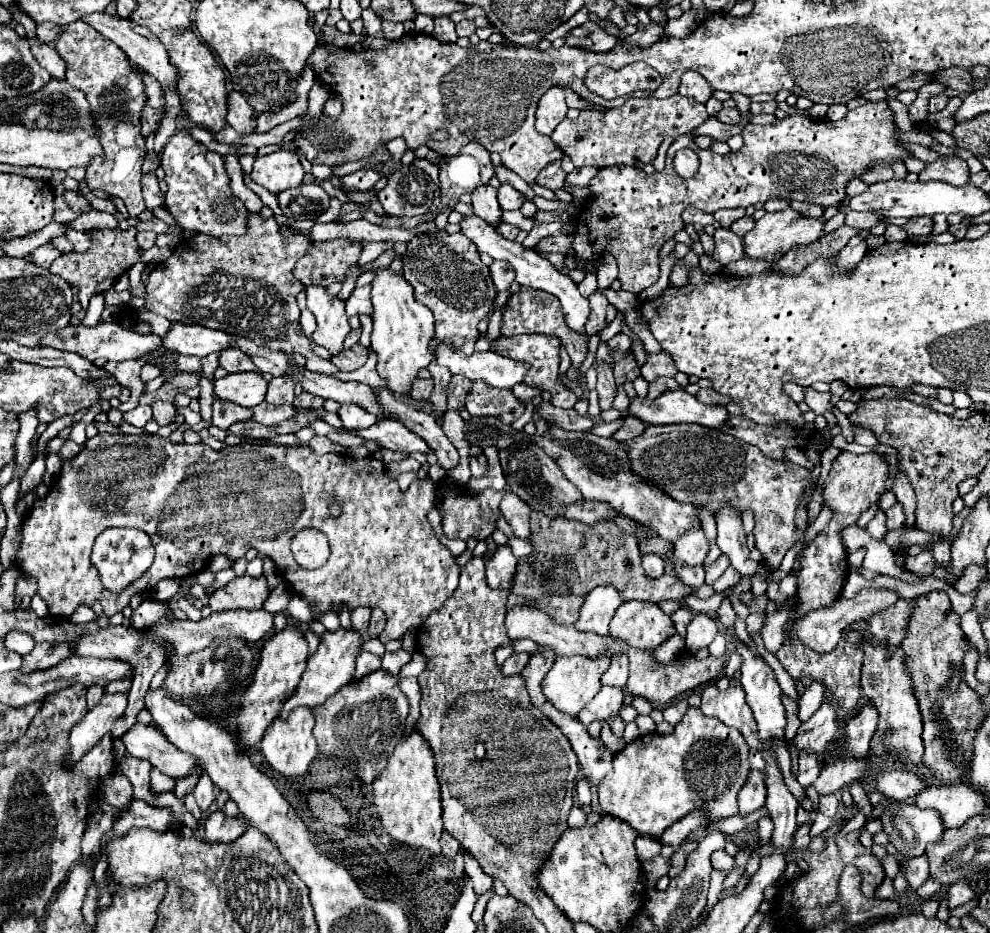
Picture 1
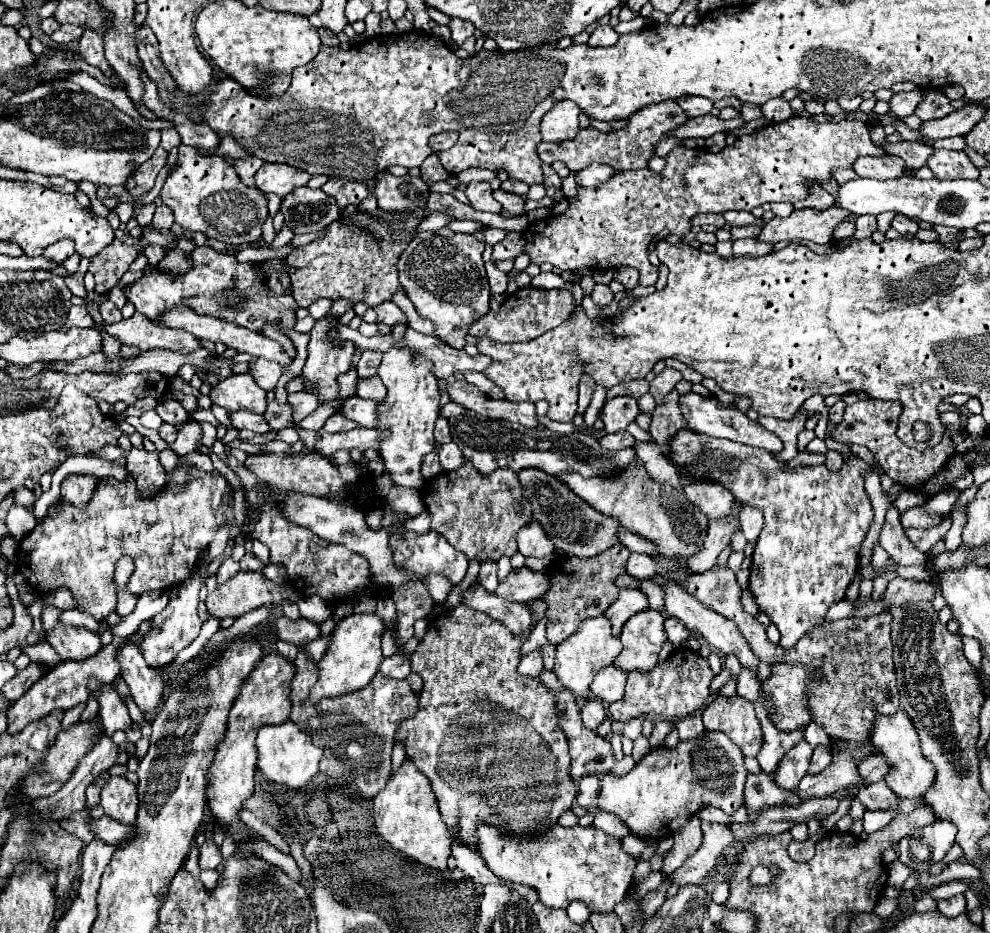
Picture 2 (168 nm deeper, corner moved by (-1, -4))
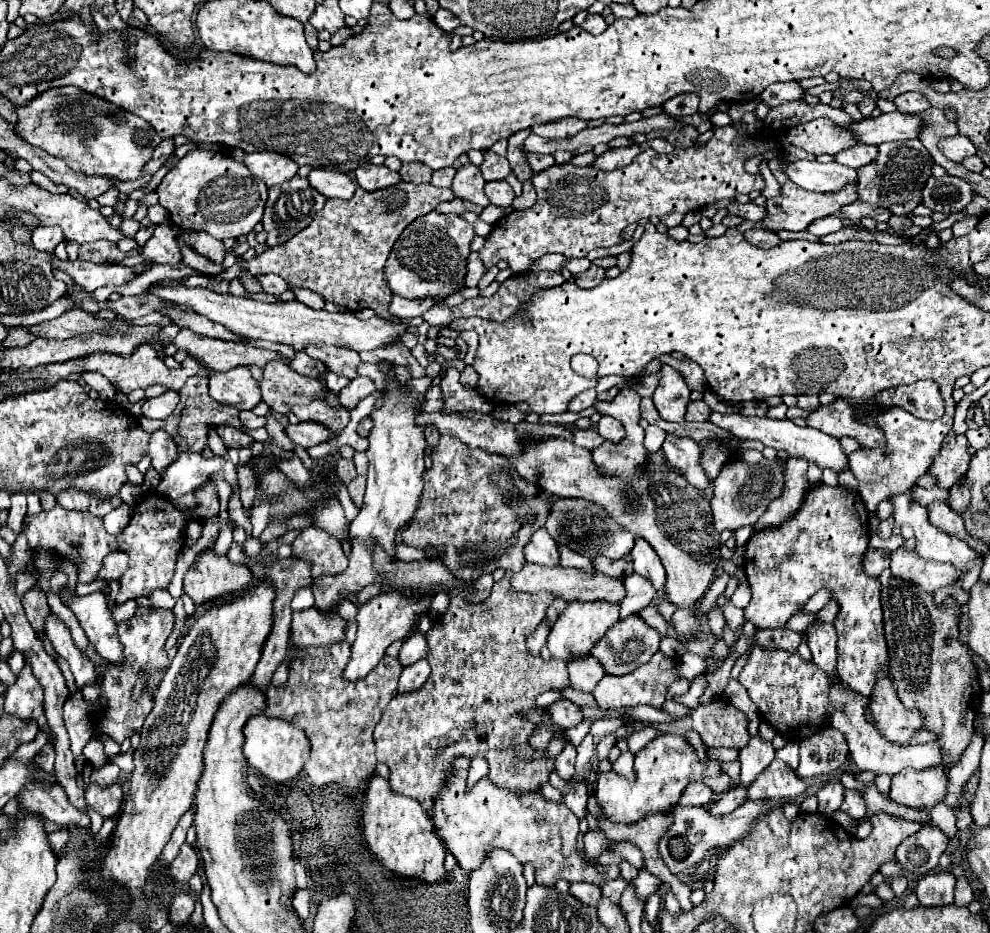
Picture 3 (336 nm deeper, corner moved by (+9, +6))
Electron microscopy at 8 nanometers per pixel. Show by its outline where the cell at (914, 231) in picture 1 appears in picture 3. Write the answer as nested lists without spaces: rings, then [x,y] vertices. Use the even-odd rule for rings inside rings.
[[[857,200],[842,208],[842,216],[848,218],[848,220],[856,225],[859,224],[864,217],[874,218],[874,220],[878,220],[878,222],[888,222],[890,216],[892,216],[892,212]]]

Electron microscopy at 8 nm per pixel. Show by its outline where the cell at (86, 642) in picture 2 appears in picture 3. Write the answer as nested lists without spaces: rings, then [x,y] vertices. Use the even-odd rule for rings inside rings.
[[[32,588],[30,592],[26,592],[26,596],[22,598],[22,606],[24,606],[24,612],[26,612],[26,618],[28,622],[32,624],[32,628],[36,632],[44,632],[44,618],[48,614],[52,614],[48,602],[46,602],[46,594]]]

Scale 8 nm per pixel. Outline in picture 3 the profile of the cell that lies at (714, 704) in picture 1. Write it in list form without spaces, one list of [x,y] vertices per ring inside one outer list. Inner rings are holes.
[[[716,698],[694,708],[692,728],[700,734],[706,746],[726,746],[740,750],[750,740],[746,714],[724,698]]]

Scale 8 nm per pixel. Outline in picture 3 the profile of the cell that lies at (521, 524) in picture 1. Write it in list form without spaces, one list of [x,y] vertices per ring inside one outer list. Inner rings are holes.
[[[540,528],[532,534],[528,546],[524,546],[524,558],[542,566],[558,566],[558,544],[544,528]]]

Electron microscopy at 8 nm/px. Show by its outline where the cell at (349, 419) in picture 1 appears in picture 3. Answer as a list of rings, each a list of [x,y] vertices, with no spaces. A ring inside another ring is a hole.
[[[354,378],[346,388],[340,390],[340,404],[346,408],[346,410],[354,410],[368,394],[372,394],[376,390],[374,382],[368,380],[368,378]]]

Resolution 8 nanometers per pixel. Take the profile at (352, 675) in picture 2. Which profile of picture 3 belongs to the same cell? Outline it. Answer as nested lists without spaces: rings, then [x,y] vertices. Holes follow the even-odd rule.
[[[386,592],[386,594],[378,594],[376,598],[360,604],[358,612],[356,612],[356,622],[358,622],[358,632],[356,632],[356,642],[352,644],[352,656],[350,662],[344,668],[344,678],[354,682],[364,678],[384,656],[384,650],[394,642],[394,640],[402,640],[408,636],[408,632],[412,630],[412,626],[418,622],[418,616],[430,610],[430,594],[426,592],[424,598],[418,602],[414,602],[412,596],[404,596],[398,592]]]

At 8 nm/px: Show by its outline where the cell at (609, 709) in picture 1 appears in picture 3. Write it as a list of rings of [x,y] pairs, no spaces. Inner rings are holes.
[[[566,698],[554,702],[548,710],[550,710],[552,722],[562,726],[562,728],[572,728],[572,726],[582,722],[582,718],[580,718],[580,706],[576,706],[574,702],[570,702]]]

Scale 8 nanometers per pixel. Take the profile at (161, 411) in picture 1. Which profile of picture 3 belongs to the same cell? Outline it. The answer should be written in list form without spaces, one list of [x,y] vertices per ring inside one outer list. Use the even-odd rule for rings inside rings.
[[[154,430],[150,434],[148,444],[148,456],[152,458],[152,466],[162,472],[174,458],[176,458],[176,442],[172,442],[172,436],[166,430]]]

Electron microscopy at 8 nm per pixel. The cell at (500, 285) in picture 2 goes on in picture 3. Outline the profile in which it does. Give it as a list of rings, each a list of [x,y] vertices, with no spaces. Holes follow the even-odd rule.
[[[470,252],[468,256],[468,274],[466,274],[466,286],[478,286],[480,278],[486,274],[484,264],[480,262],[478,252]]]

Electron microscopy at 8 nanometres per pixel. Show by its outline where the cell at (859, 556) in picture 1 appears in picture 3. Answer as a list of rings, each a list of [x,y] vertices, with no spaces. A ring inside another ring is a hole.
[[[834,598],[818,612],[817,619],[825,623],[833,623],[839,612],[839,604]]]

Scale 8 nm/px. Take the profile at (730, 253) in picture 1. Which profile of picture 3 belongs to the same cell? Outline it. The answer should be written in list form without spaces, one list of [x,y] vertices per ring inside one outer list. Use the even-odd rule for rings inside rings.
[[[752,228],[752,230],[746,230],[744,232],[746,240],[754,246],[760,246],[760,248],[774,248],[780,244],[780,238],[776,232],[770,232],[770,230],[764,230],[764,228]]]

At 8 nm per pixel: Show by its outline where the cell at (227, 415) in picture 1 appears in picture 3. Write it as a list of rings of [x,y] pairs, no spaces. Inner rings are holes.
[[[242,410],[240,412],[240,422],[242,422],[244,428],[260,428],[260,426],[266,424],[266,418],[260,418],[250,410]]]

